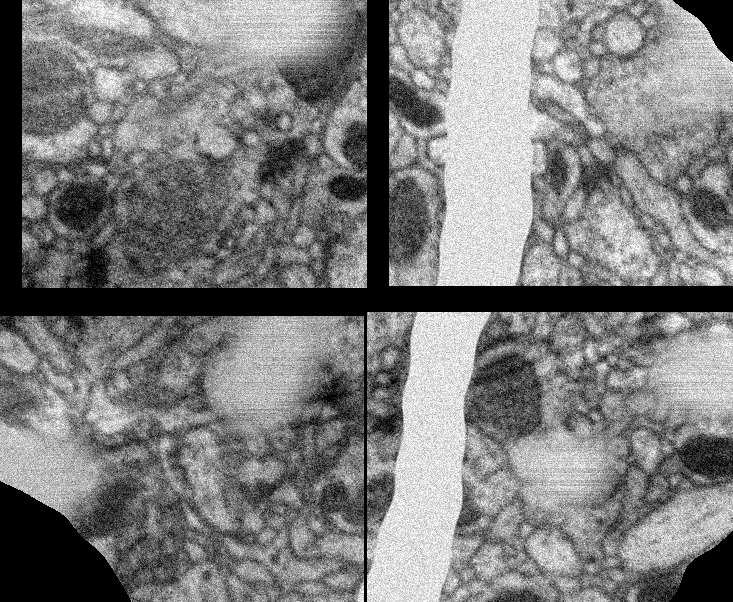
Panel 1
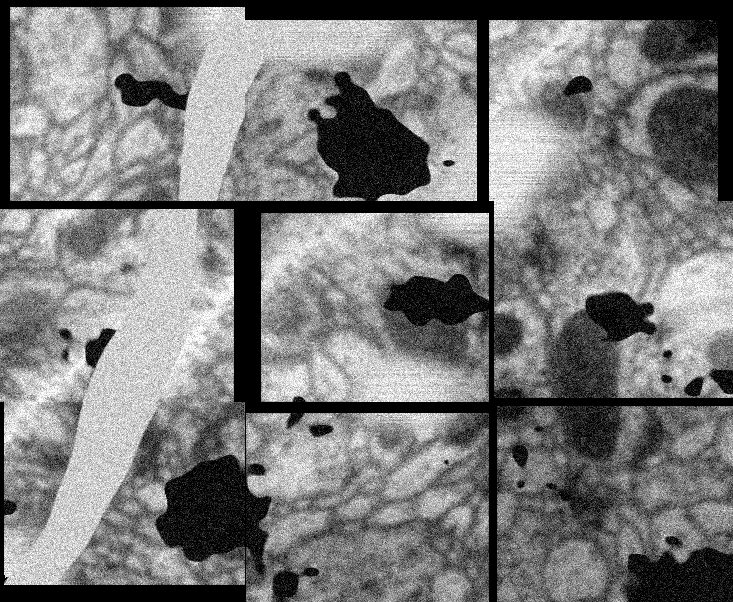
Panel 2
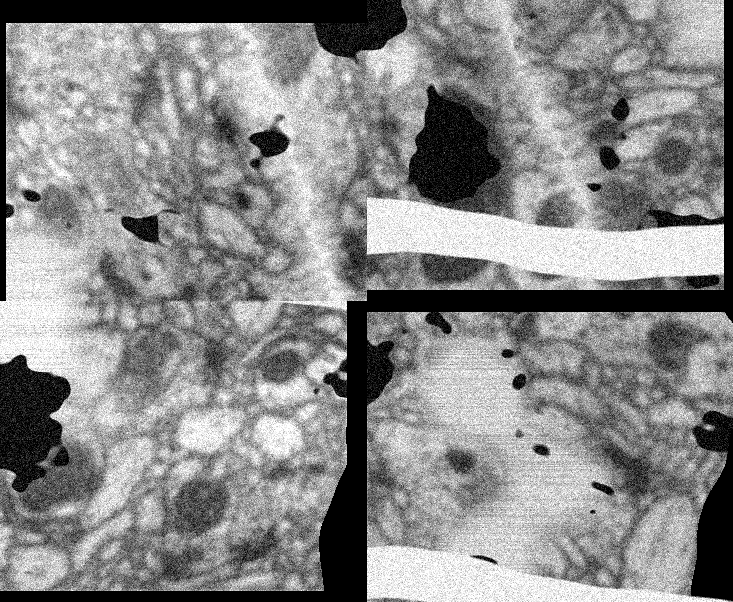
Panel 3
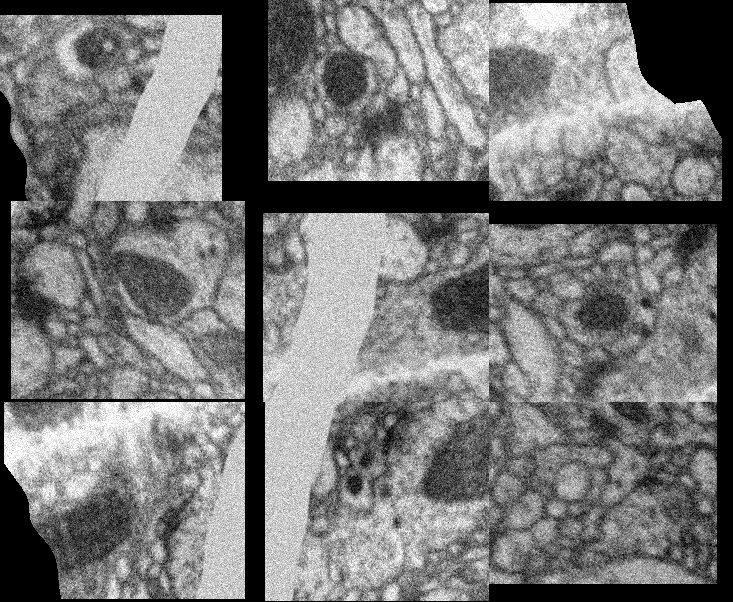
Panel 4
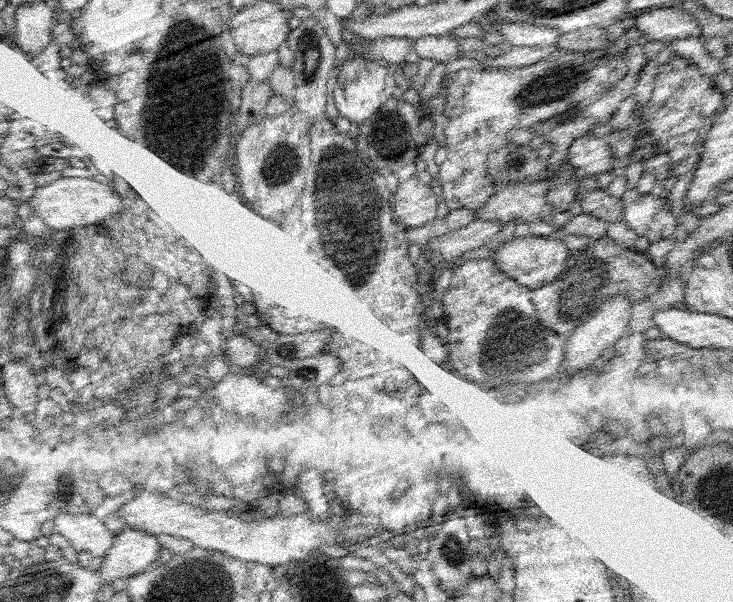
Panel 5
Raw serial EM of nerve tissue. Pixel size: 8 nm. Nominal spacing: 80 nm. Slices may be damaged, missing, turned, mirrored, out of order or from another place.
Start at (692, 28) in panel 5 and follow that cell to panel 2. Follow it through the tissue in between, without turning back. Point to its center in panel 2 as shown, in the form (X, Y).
(155, 496)

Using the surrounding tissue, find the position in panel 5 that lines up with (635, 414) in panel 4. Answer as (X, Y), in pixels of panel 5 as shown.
(553, 88)

